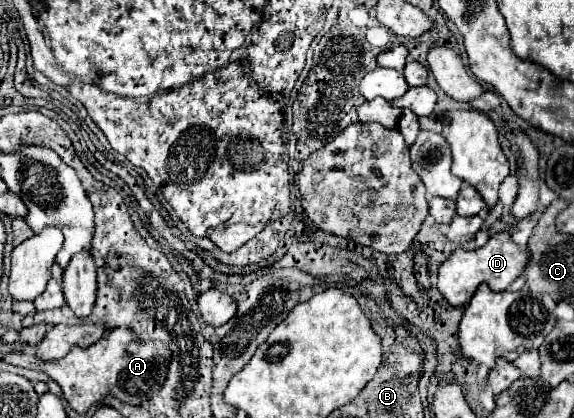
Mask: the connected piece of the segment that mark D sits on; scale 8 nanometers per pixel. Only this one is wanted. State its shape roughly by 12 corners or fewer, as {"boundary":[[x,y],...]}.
{"boundary":[[509,233],[481,249],[453,251],[437,289],[465,307],[481,283],[501,293],[523,273],[527,253]]}

